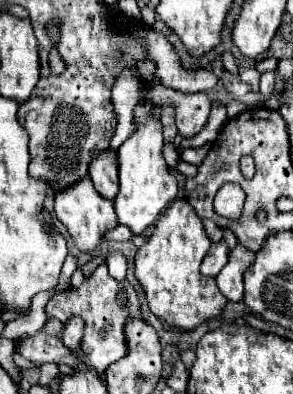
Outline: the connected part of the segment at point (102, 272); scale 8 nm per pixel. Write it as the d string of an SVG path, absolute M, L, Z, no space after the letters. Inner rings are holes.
M100 264L96 270L98 272L84 278L82 286L72 288L72 290L64 290L64 292L52 296L46 304L46 314L58 318L60 322L66 322L66 318L70 318L72 314L78 314L84 318L86 328L84 328L84 338L82 338L82 350L86 350L86 362L90 362L94 368L98 368L98 374L104 374L104 370L110 364L118 362L120 358L124 358L128 354L128 342L126 342L126 334L124 334L126 318L128 316L142 318L142 312L140 312L138 292L134 290L134 286L128 280L124 280L124 282L114 280L108 274L106 264ZM122 288L128 294L128 306L120 306L116 302L116 294Z

